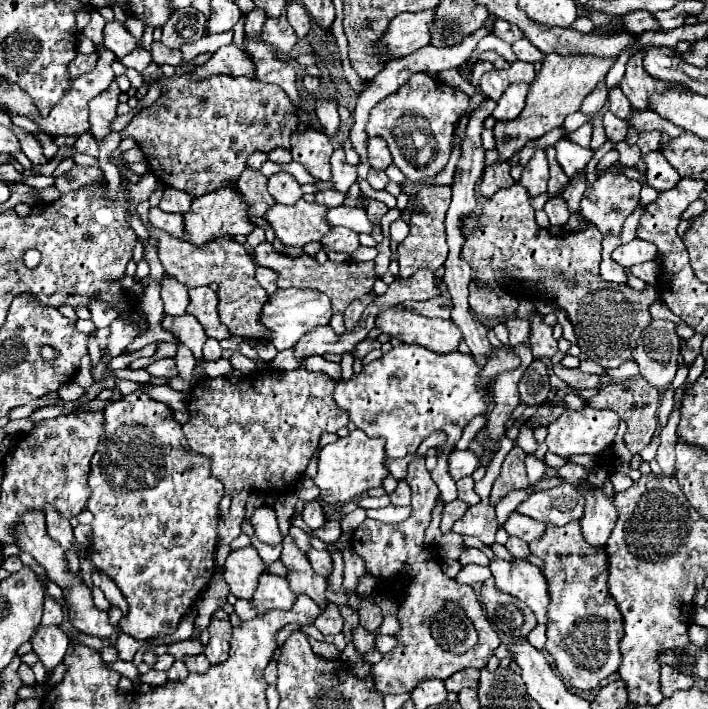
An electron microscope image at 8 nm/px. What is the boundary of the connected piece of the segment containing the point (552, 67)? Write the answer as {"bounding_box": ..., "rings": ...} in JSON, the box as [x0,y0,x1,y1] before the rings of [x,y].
{"bounding_box":[494,53,616,161],"rings":[[[548,53],[542,61],[542,69],[536,75],[536,79],[530,83],[528,103],[520,117],[512,121],[498,121],[494,127],[496,135],[496,149],[500,153],[500,161],[512,159],[516,151],[524,147],[528,139],[538,139],[544,133],[548,133],[554,127],[562,127],[564,119],[570,113],[576,113],[584,101],[586,95],[590,95],[596,85],[606,77],[608,69],[616,57],[598,57],[598,55],[558,55]]]}

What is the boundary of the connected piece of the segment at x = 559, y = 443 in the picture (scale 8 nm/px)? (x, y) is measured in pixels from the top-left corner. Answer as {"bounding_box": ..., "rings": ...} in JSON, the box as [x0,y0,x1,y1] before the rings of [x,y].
{"bounding_box":[546,405,620,459],"rings":[[[588,405],[580,411],[576,411],[576,413],[580,413],[578,417],[572,413],[574,413],[572,409],[564,409],[564,413],[552,425],[548,425],[548,437],[546,437],[548,451],[568,459],[572,455],[598,455],[600,451],[608,449],[608,445],[614,443],[614,435],[618,431],[618,423],[620,423],[620,421],[616,421],[618,413],[614,413],[610,409],[594,409]]]}

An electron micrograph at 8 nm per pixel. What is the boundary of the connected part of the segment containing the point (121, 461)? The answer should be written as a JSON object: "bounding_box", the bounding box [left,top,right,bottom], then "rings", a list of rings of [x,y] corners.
{"bounding_box":[88,391,224,639],"rings":[[[136,391],[110,403],[104,409],[104,415],[106,429],[92,457],[88,479],[88,487],[92,489],[88,511],[94,513],[88,557],[94,569],[104,571],[114,579],[128,601],[128,617],[120,621],[124,633],[134,639],[172,635],[180,619],[216,573],[214,549],[218,541],[218,503],[224,497],[224,485],[212,475],[210,459],[192,453],[186,435],[182,433],[182,425],[172,417],[172,409],[166,403]]]}

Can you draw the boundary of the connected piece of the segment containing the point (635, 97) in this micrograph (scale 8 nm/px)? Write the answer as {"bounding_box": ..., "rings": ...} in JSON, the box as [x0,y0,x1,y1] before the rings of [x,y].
{"bounding_box":[620,51,688,111],"rings":[[[638,51],[638,53],[634,53],[634,57],[630,57],[630,61],[626,65],[624,79],[620,83],[620,89],[630,99],[632,107],[638,109],[638,111],[648,109],[648,105],[650,105],[650,93],[664,93],[668,89],[678,89],[678,91],[686,91],[688,89],[688,87],[684,87],[680,83],[660,81],[660,79],[648,75],[648,71],[642,65],[644,55],[646,53]]]}

